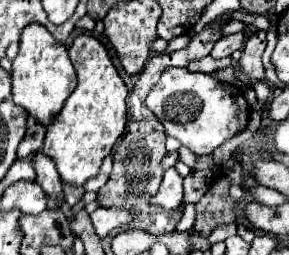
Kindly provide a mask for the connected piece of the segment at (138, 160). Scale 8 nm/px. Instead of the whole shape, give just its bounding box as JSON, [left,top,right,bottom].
[96,29,220,235]

